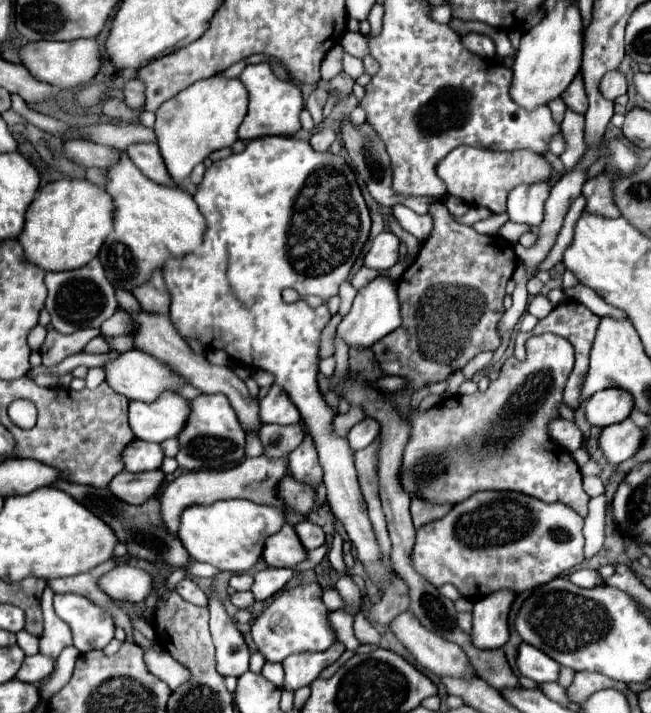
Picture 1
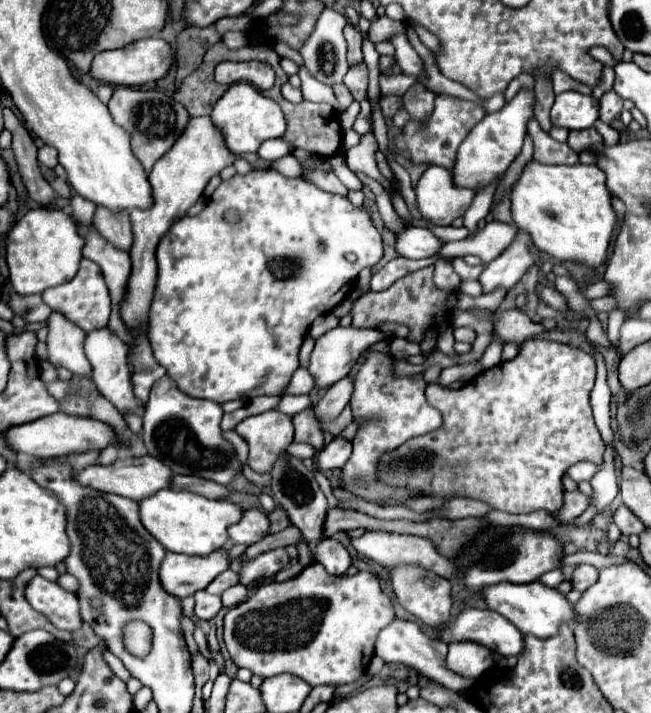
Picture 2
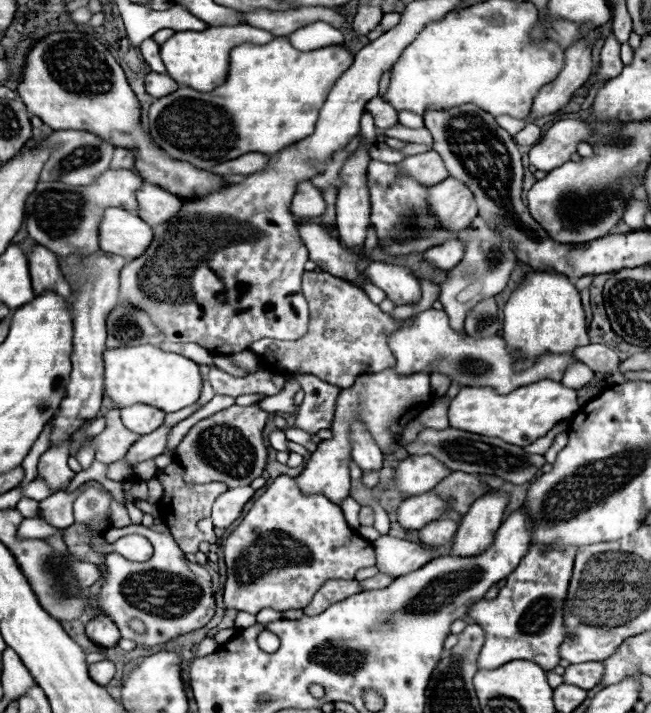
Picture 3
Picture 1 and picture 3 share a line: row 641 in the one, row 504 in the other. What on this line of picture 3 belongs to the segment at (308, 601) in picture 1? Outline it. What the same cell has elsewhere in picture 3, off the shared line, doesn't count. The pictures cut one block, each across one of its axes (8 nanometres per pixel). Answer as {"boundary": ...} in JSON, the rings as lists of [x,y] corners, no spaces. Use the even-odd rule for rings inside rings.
{"boundary":[[[278,476],[272,486],[254,502],[240,526],[224,542],[226,560],[226,586],[224,586],[224,606],[258,614],[262,608],[272,610],[302,610],[310,604],[312,596],[328,580],[354,580],[360,568],[376,566],[376,552],[370,540],[358,536],[352,530],[340,506],[332,504],[324,494],[304,494],[300,492],[292,476]]]}

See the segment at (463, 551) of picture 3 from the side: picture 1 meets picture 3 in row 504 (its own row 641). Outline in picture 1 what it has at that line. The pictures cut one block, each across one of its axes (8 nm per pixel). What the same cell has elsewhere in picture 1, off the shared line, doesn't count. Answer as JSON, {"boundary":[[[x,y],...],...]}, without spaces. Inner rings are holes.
{"boundary":[[[496,592],[474,602],[472,644],[480,650],[502,648],[508,642],[508,610],[514,602],[512,592]]]}

